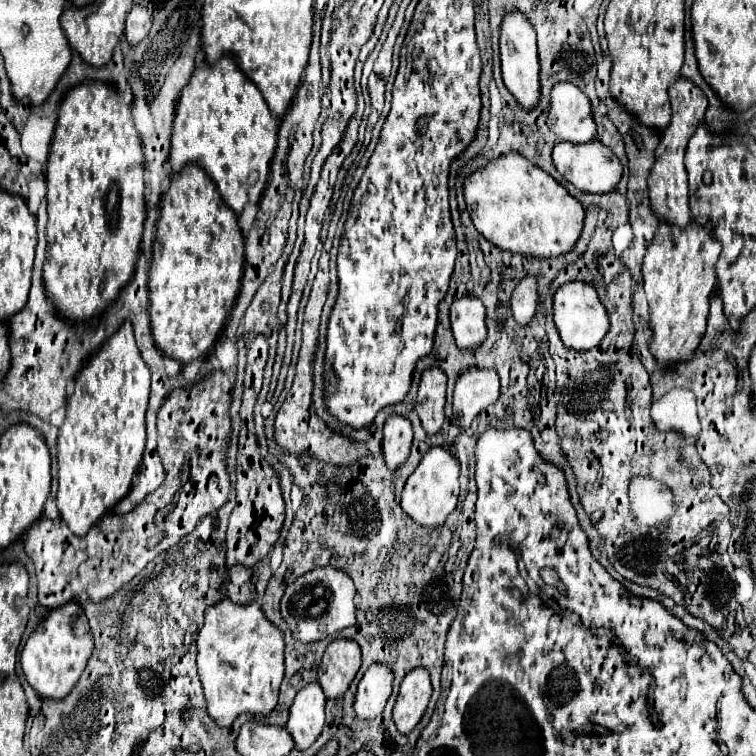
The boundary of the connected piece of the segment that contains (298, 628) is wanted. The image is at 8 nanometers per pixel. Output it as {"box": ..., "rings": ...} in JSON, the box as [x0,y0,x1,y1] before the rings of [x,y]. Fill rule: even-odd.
{"box":[281,567,357,643],"rings":[[[319,567],[301,575],[285,589],[285,595],[281,599],[281,617],[295,639],[303,643],[317,643],[327,635],[339,633],[357,623],[353,597],[355,585],[343,571],[337,571],[333,567]]]}

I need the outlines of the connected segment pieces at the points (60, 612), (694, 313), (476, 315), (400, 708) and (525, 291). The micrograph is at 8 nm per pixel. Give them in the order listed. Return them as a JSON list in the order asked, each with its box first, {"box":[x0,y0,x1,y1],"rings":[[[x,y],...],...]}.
[{"box":[19,601,93,699],"rings":[[[69,601],[53,609],[35,627],[35,631],[29,635],[21,651],[19,663],[21,663],[25,679],[41,697],[63,699],[75,687],[91,655],[93,655],[93,639],[91,639],[91,629],[89,629],[85,611],[77,601]]]},{"box":[643,219,721,367],"rings":[[[695,219],[689,227],[669,227],[661,223],[643,259],[643,287],[651,309],[651,353],[653,357],[669,367],[677,361],[691,359],[701,337],[705,335],[709,297],[717,289],[715,265],[719,259],[721,243],[713,239],[709,223],[699,225]]]},{"box":[451,297,487,351],"rings":[[[463,297],[451,305],[451,329],[457,347],[463,351],[475,351],[487,339],[485,307],[477,297]]]},{"box":[393,669,431,735],"rings":[[[413,669],[401,681],[401,689],[393,707],[393,721],[403,735],[411,733],[421,721],[431,697],[431,681],[425,669]]]},{"box":[511,275,537,329],"rings":[[[527,275],[513,291],[511,297],[511,311],[515,323],[525,329],[533,323],[535,311],[537,311],[537,283],[533,275]]]}]

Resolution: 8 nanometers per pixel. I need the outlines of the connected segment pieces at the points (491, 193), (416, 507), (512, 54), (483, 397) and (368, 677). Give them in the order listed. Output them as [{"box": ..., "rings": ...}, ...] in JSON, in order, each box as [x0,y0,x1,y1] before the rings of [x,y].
[{"box":[465,153,585,259],"rings":[[[517,153],[501,155],[495,163],[471,175],[465,181],[465,201],[467,201],[467,209],[471,211],[471,219],[477,231],[497,249],[509,251],[513,255],[519,253],[519,255],[529,255],[529,257],[553,259],[553,257],[569,253],[577,245],[583,233],[585,211],[581,203],[575,197],[571,197],[567,189],[561,187],[551,175],[547,175],[545,171],[541,171],[539,167],[535,167],[533,163],[529,163],[525,157]]]},{"box":[401,447,459,529],"rings":[[[431,447],[423,455],[415,473],[407,479],[405,489],[403,489],[401,507],[417,525],[437,529],[455,511],[457,497],[459,497],[459,463],[449,451],[441,447]]]},{"box":[501,11,541,111],"rings":[[[509,11],[503,25],[501,25],[501,69],[505,87],[517,99],[517,103],[525,111],[537,109],[541,97],[541,81],[539,81],[539,59],[537,59],[537,45],[535,45],[535,31],[529,21],[519,11]]]},{"box":[453,369,499,429],"rings":[[[469,369],[465,371],[453,395],[453,415],[459,419],[461,429],[467,429],[471,421],[499,399],[499,377],[493,369]]]},{"box":[355,665,393,719],"rings":[[[371,665],[363,679],[357,685],[357,695],[355,695],[355,715],[357,719],[375,719],[389,695],[391,695],[391,683],[393,683],[393,675],[391,669],[387,665]]]}]

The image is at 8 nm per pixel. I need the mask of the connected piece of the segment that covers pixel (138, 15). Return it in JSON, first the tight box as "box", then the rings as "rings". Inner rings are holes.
{"box":[125,3,151,45],"rings":[[[137,3],[131,7],[125,23],[125,37],[131,45],[137,45],[141,39],[147,37],[151,29],[151,5]]]}

